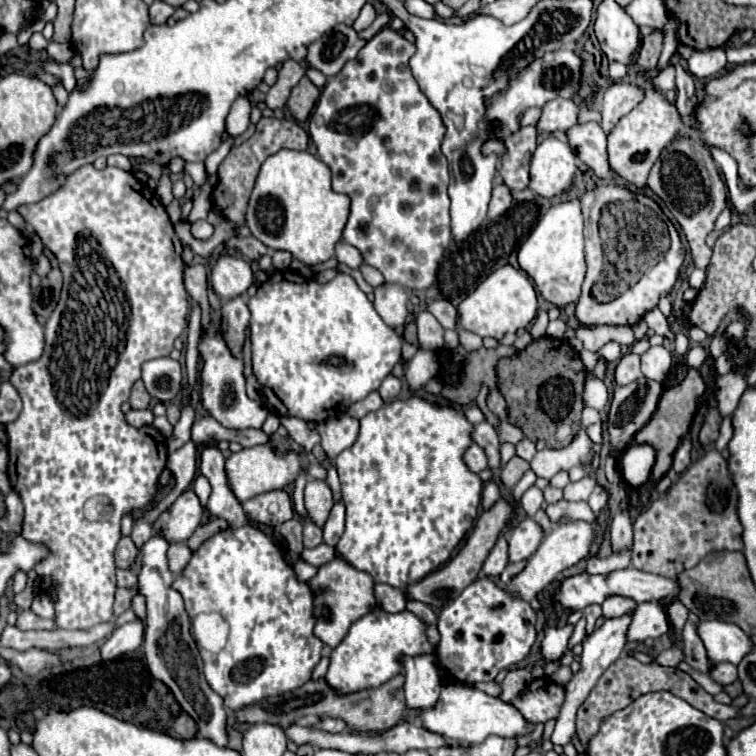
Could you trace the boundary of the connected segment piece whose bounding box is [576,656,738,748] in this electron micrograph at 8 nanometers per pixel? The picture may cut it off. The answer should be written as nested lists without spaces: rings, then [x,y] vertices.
[[[620,656],[598,680],[598,684],[594,686],[594,690],[590,692],[588,700],[580,706],[578,710],[578,718],[576,718],[576,732],[584,744],[584,748],[588,746],[588,740],[598,732],[602,720],[606,716],[610,716],[612,712],[628,706],[634,698],[646,694],[646,692],[656,692],[656,690],[668,690],[676,696],[682,696],[688,704],[692,704],[694,708],[702,710],[706,716],[718,718],[720,722],[734,718],[738,714],[738,708],[734,706],[726,706],[726,704],[718,704],[690,674],[682,672],[680,668],[670,668],[670,666],[662,666],[658,662],[650,662],[650,664],[642,664],[632,656]]]

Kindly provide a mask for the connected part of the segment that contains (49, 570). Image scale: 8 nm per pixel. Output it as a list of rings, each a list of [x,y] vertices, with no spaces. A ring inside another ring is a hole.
[[[82,166],[76,170],[72,176],[68,176],[66,184],[52,196],[44,198],[38,204],[28,204],[20,206],[18,212],[24,216],[24,220],[34,228],[34,232],[40,236],[42,244],[58,258],[60,270],[64,274],[64,288],[60,294],[60,302],[56,304],[52,316],[48,318],[44,326],[44,336],[46,336],[46,346],[44,354],[40,360],[30,362],[26,366],[18,366],[10,374],[10,384],[18,390],[22,398],[22,412],[20,416],[6,426],[8,432],[8,476],[12,488],[18,492],[24,504],[24,524],[22,524],[22,538],[30,540],[32,544],[46,544],[46,556],[40,560],[34,570],[42,580],[52,578],[58,582],[58,598],[56,598],[56,626],[58,628],[90,628],[94,624],[106,622],[112,618],[112,604],[114,604],[114,592],[116,592],[116,562],[114,562],[114,550],[120,540],[120,522],[126,514],[134,514],[136,510],[146,508],[152,504],[156,492],[158,492],[158,478],[162,470],[166,468],[166,458],[168,458],[168,440],[154,428],[154,426],[142,426],[134,428],[126,424],[124,412],[120,410],[122,402],[127,402],[130,396],[132,384],[140,378],[140,366],[146,360],[160,358],[160,356],[170,356],[174,348],[174,340],[184,332],[188,326],[188,292],[184,288],[184,262],[180,254],[180,242],[174,232],[174,226],[168,218],[166,208],[162,206],[160,198],[156,192],[140,180],[136,180],[130,172],[124,172],[114,166],[106,166],[104,170],[96,170],[94,166]],[[144,196],[152,196],[152,202]]]

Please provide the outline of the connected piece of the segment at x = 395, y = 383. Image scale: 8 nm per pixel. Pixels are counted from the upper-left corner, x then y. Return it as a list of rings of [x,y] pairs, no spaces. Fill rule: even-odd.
[[[392,374],[390,376],[386,376],[384,378],[384,382],[382,382],[382,386],[380,386],[380,396],[382,396],[382,400],[384,402],[390,402],[390,400],[396,400],[398,398],[398,394],[400,394],[400,390],[402,390],[402,386],[400,386],[400,380],[398,378],[394,378]]]

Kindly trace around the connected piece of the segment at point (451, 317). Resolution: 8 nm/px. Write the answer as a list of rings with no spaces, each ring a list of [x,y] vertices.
[[[434,300],[430,306],[426,306],[426,310],[430,310],[444,328],[456,328],[456,308],[452,306],[452,302]]]

